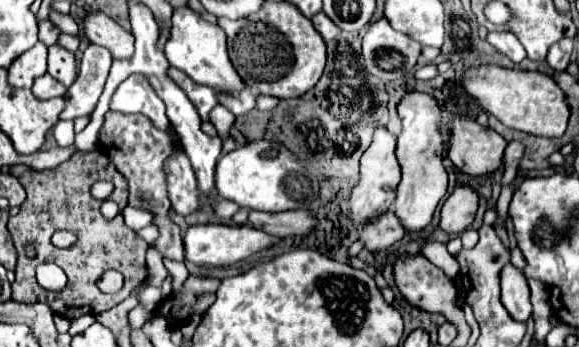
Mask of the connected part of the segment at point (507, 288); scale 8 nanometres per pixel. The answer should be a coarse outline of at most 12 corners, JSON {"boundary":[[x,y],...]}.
{"boundary":[[522,270],[500,272],[502,304],[518,322],[532,314],[530,288]]}

